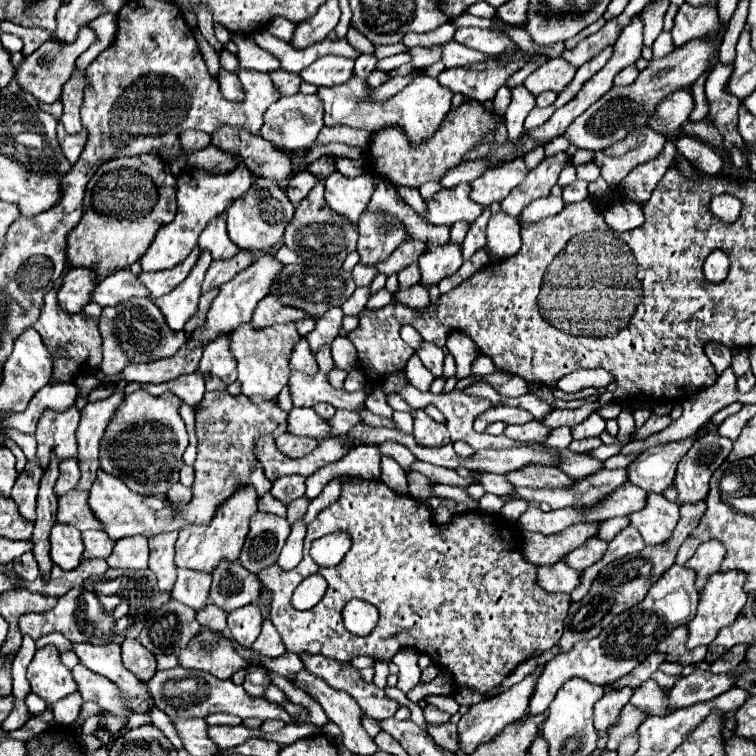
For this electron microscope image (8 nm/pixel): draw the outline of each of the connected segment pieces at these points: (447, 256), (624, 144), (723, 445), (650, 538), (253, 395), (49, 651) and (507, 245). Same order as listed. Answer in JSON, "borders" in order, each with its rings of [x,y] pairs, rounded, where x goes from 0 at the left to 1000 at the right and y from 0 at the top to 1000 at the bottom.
{"borders":[[[[563,324],[563,335],[556,340],[556,377],[561,382],[569,382],[571,377],[579,377],[587,366],[606,358],[611,351],[608,343],[608,324]]],[[[849,168],[836,173],[831,184],[812,189],[799,200],[788,200],[786,213],[794,221],[796,234],[807,245],[817,245],[839,221],[868,210],[878,189],[881,179],[873,179],[860,168]]],[[[937,570],[931,578],[921,581],[894,623],[892,642],[897,647],[897,665],[921,665],[931,660],[942,626],[958,612],[966,597],[968,583],[952,578],[947,570]]],[[[857,652],[852,673],[831,681],[833,694],[841,697],[857,721],[878,718],[897,692],[897,668],[873,652]]],[[[325,427],[323,433],[312,433],[312,438],[302,443],[302,448],[304,448],[304,464],[312,475],[315,504],[320,507],[320,520],[328,522],[328,528],[333,528],[336,533],[344,533],[349,528],[365,528],[373,512],[381,507],[381,499],[384,499],[381,475],[389,456],[397,451],[392,430],[376,427],[376,430],[360,430],[344,438],[336,438]]],[[[61,853],[48,861],[34,896],[42,906],[42,917],[56,922],[63,933],[101,914],[101,901],[93,885],[79,877],[79,864],[71,853]]],[[[664,279],[648,287],[643,311],[646,311],[643,332],[646,332],[648,340],[653,340],[653,343],[677,340],[677,337],[683,337],[683,332],[685,332],[688,324],[690,324],[685,290],[675,287],[675,284],[667,284]]]]}

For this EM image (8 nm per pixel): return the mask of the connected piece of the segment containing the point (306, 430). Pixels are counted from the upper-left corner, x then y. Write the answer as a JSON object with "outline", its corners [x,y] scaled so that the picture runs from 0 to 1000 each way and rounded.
{"outline":[[[397,538],[386,541],[381,549],[381,570],[389,575],[407,575],[415,581],[442,581],[439,575],[439,562],[434,554],[418,549],[415,541],[410,538]]]}

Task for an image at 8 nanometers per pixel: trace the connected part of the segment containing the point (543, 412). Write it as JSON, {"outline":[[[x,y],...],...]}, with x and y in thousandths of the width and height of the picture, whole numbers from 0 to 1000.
{"outline":[[[697,520],[684,526],[663,524],[663,528],[668,536],[688,538],[700,544],[709,556],[717,554],[717,552],[722,550],[733,541],[733,538],[722,533],[722,530],[717,530],[717,528],[713,529],[712,525],[702,520]]]}

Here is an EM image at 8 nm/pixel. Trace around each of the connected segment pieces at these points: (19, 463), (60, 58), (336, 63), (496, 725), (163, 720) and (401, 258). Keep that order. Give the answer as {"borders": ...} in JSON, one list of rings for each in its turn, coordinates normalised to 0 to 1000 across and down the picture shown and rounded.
{"borders":[[[[7,581],[1,589],[11,591],[16,599],[19,599],[21,604],[21,620],[24,620],[24,623],[29,623],[29,620],[32,620],[32,615],[34,615],[36,606],[26,591],[24,591],[24,589],[21,589],[21,586],[15,581]]],[[[111,33],[106,36],[103,41],[103,49],[101,49],[101,57],[79,57],[74,52],[66,52],[61,54],[56,62],[50,62],[42,73],[37,73],[32,78],[32,83],[21,91],[21,107],[26,110],[26,115],[32,115],[34,120],[40,120],[50,134],[58,134],[58,136],[71,136],[77,128],[79,128],[79,120],[82,120],[82,112],[85,107],[93,104],[95,94],[98,94],[98,86],[101,86],[101,78],[127,54],[127,44],[119,38],[119,33]]],[[[429,73],[418,78],[418,83],[407,86],[397,102],[418,115],[442,115],[458,110],[466,102],[466,78],[455,78],[447,73]]],[[[714,882],[704,893],[698,893],[693,901],[683,903],[680,909],[675,909],[672,914],[667,914],[667,917],[651,922],[651,925],[635,927],[632,933],[624,933],[619,938],[619,943],[611,946],[611,951],[606,956],[606,975],[608,975],[611,999],[627,996],[638,983],[651,980],[656,972],[661,972],[661,967],[672,956],[680,956],[683,951],[688,951],[698,940],[698,919],[704,919],[704,903],[709,903],[709,893],[714,893]]],[[[201,935],[201,940],[196,940],[193,946],[201,951],[201,959],[209,962],[209,964],[225,978],[225,983],[228,983],[235,993],[242,989],[242,983],[238,983],[238,975],[233,972],[233,964],[228,962],[228,954],[222,951],[222,946],[217,946],[209,935]]],[[[537,316],[508,348],[500,348],[497,356],[500,356],[503,361],[508,361],[511,366],[516,366],[516,364],[521,364],[521,361],[529,361],[534,353],[550,348],[558,335],[561,335],[561,321]]]]}

